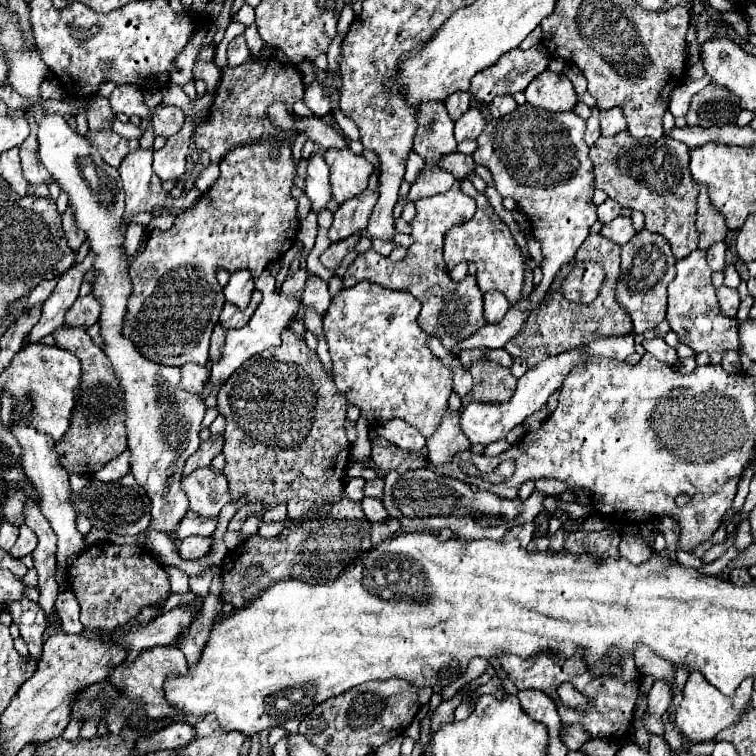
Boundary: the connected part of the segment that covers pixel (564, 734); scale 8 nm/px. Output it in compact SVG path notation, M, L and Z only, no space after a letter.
M572 723L572 725L560 727L560 739L570 751L578 751L586 741L590 741L590 735L584 731L582 725Z

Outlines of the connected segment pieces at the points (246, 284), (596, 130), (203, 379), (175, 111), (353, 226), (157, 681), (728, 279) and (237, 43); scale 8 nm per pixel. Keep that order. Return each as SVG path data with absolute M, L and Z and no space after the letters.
M248 269L232 273L228 285L224 287L226 301L232 303L232 305L236 305L236 307L240 307L240 309L248 307L252 291L254 291L254 279L252 279L252 275L250 275Z
M598 107L596 109L592 109L592 115L590 115L590 119L586 121L586 133L584 133L584 141L586 141L586 145L594 145L596 143L596 139L600 137L600 123L598 123Z
M182 365L182 389L200 395L200 391L204 391L204 383L208 383L208 367L204 365Z
M162 105L152 115L152 131L154 137L172 137L184 125L184 113L174 105Z
M378 171L370 175L370 183L364 189L364 193L348 199L334 211L334 221L328 229L330 243L342 241L362 229L366 229L370 211L378 199Z
M158 645L158 647L152 647L152 649L142 651L130 665L120 663L118 667L114 667L110 671L108 677L132 701L138 701L138 703L144 701L144 709L146 709L146 715L150 719L160 719L160 717L174 715L174 709L166 703L166 697L164 697L164 691L162 691L162 683L164 683L166 675L170 675L170 673L182 675L186 671L188 671L188 663L186 663L186 659L184 659L184 655L182 655L180 649L176 649L174 645L168 645L168 647Z
M727 265L724 269L724 285L732 289L737 289L740 283L741 279L734 265Z
M238 35L228 43L228 65L230 67L238 67L240 63L246 63L250 57L252 57L252 53L246 45L244 35Z

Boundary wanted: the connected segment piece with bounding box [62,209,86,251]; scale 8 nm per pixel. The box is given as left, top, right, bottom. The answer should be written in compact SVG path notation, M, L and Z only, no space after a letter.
M68 209L68 211L62 215L62 229L64 229L64 237L68 239L68 247L70 247L72 251L78 251L78 249L80 249L80 245L84 243L86 235L84 235L84 231L76 229L72 209Z

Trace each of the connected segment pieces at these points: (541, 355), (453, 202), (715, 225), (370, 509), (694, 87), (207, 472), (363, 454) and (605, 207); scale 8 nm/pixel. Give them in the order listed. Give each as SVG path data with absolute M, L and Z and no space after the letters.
M590 235L590 239L592 239L592 243L602 243L602 251L600 251L602 255L598 255L596 261L602 263L606 269L604 287L594 303L574 305L574 303L568 303L560 293L560 283L562 283L564 275L556 277L552 281L550 291L548 291L548 299L544 301L544 307L534 309L534 313L528 315L528 323L524 325L524 331L520 331L520 335L516 335L516 339L508 341L504 347L512 357L526 359L530 369L536 367L546 357L560 355L564 351L572 351L574 347L584 347L600 337L628 335L634 329L632 319L628 319L628 313L618 305L618 299L616 299L616 283L620 277L620 247L616 243L604 239L602 235Z
M456 181L450 191L442 195L418 199L414 205L418 213L410 223L414 245L408 249L408 257L404 261L392 263L388 257L378 255L374 249L360 253L344 275L344 287L352 287L354 283L368 279L372 283L378 283L394 291L408 291L422 303L422 311L418 317L420 329L426 331L428 335L438 337L444 347L452 351L457 341L464 340L466 335L474 335L480 329L480 321L486 321L482 313L482 291L478 289L476 279L466 277L460 283L452 283L442 259L446 231L454 223L470 221L476 211L476 203L472 197L460 191L460 181Z
M700 185L700 193L698 193L698 219L696 219L696 227L698 227L698 233L700 233L698 249L704 251L704 253L714 243L724 241L726 235L728 235L728 227L724 223L724 217L708 201L704 185Z
M366 497L366 499L362 499L360 503L362 503L362 511L366 513L366 519L368 519L368 521L372 521L372 523L378 523L378 521L380 521L380 523L384 523L384 521L390 519L390 515L388 515L388 511L384 509L382 501L372 499L372 497Z
M708 77L700 79L700 81L692 81L692 79L686 79L680 87L676 87L676 91L672 91L672 99L670 99L670 113L674 117L686 117L686 111L688 111L688 105L690 105L690 99L692 95L696 95L700 89L704 89L706 85L710 83Z
M198 467L190 475L184 475L180 487L190 499L190 509L198 515L218 515L232 501L226 477L212 467Z
M360 415L360 419L356 421L356 427L358 427L358 439L352 447L352 457L356 461L366 461L370 457L370 437L368 437L370 423L364 421L364 417Z
M606 199L602 205L598 205L598 221L600 223L610 223L612 219L616 219L620 215L622 207L620 203L614 203L612 199Z

